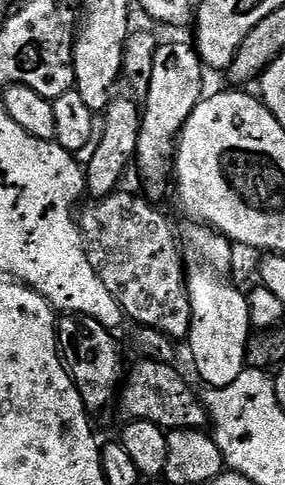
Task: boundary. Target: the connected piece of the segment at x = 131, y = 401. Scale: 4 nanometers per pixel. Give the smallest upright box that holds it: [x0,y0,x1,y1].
[118,360,210,431]

